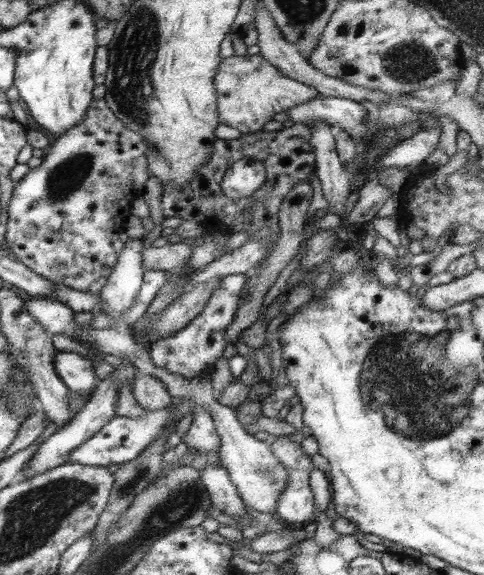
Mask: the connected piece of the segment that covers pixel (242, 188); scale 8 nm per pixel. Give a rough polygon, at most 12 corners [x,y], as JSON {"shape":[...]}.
{"shape":[[234,162],[223,173],[229,199],[254,195],[265,185],[264,164]]}

